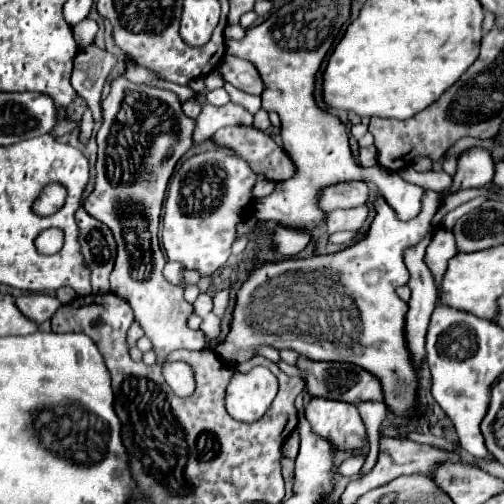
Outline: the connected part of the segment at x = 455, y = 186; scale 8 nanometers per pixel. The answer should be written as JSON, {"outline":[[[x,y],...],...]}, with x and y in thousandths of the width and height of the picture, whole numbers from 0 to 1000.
{"outline":[[[937,292],[909,319],[909,339],[897,351],[897,367],[881,383],[905,383],[917,375],[960,371],[980,351],[980,315],[968,296]]]}

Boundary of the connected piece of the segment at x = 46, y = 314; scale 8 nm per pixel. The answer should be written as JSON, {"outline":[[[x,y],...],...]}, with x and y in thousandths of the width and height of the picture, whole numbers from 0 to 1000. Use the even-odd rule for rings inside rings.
{"outline":[[[56,581],[56,585],[44,585],[32,593],[32,609],[60,637],[67,637],[71,645],[83,645],[119,609],[119,597],[111,589],[99,589],[87,581]]]}

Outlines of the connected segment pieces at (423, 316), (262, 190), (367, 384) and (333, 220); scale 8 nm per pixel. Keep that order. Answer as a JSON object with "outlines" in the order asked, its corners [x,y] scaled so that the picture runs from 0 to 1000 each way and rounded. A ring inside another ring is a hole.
{"outlines":[[[[857,458],[845,466],[845,474],[837,474],[837,482],[825,482],[821,490],[810,490],[802,498],[802,522],[813,538],[810,569],[817,577],[817,589],[810,597],[813,613],[806,625],[806,673],[813,677],[810,688],[825,728],[841,712],[841,669],[853,625],[865,605],[865,562],[861,550],[853,546],[853,534],[841,522],[841,506],[845,506],[845,490],[853,486],[853,474],[857,474]]],[[[512,355],[512,359],[508,359],[508,371],[504,371],[504,379],[500,379],[500,391],[504,391],[504,395],[516,395],[516,391],[536,387],[536,383],[544,379],[544,367],[548,367],[548,363],[540,363],[540,359],[532,359],[532,355]]],[[[591,708],[591,732],[607,748],[607,776],[623,788],[683,796],[683,800],[758,796],[754,756],[742,744],[730,744],[730,736],[722,736],[718,728],[694,720],[651,720],[651,716],[619,716],[607,708]]],[[[702,411],[702,415],[671,415],[659,419],[655,427],[647,427],[643,450],[651,462],[667,462],[667,458],[710,458],[722,438],[730,431],[730,411]]]]}

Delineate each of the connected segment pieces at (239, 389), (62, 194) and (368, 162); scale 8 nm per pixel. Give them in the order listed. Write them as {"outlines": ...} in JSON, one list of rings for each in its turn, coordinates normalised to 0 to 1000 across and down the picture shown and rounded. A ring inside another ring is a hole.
{"outlines":[[[[468,740],[448,768],[444,804],[456,827],[472,835],[512,835],[548,784],[532,784],[532,772],[508,772],[504,748],[480,748]]],[[[95,363],[79,379],[63,415],[67,415],[71,427],[91,431],[91,427],[111,423],[127,407],[127,399],[131,399],[131,371],[123,363]]],[[[714,292],[710,319],[718,331],[738,331],[746,327],[746,292]]]]}

